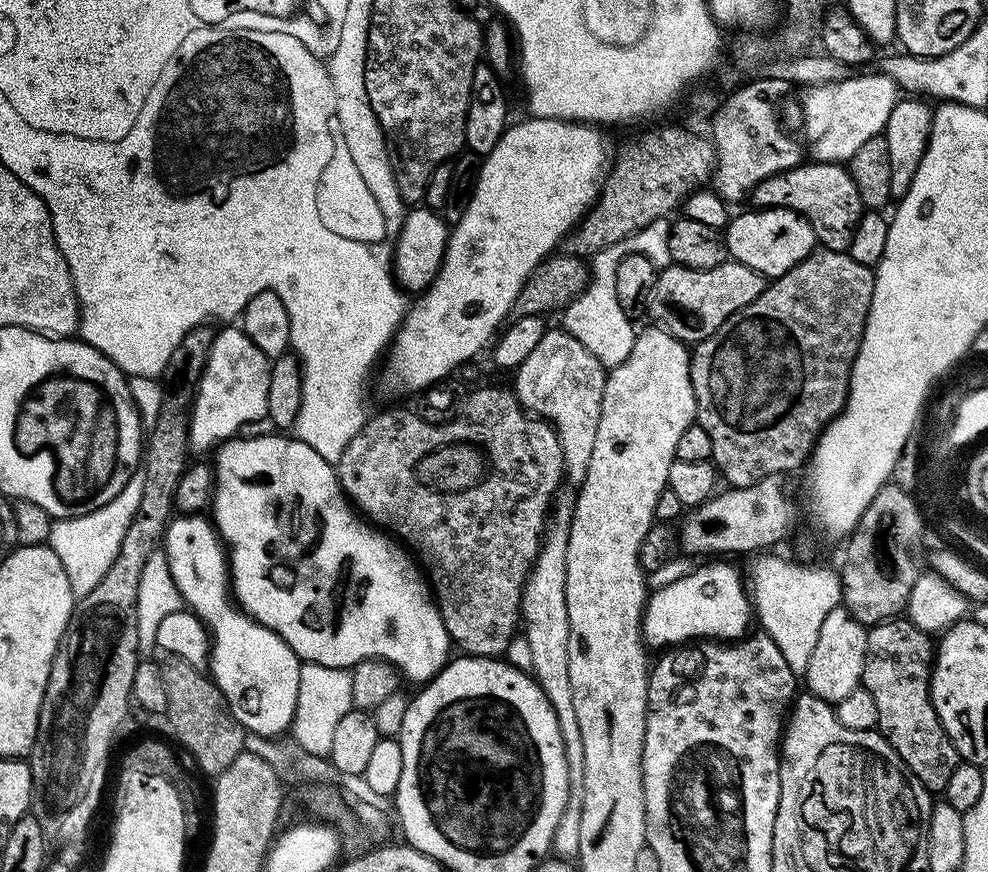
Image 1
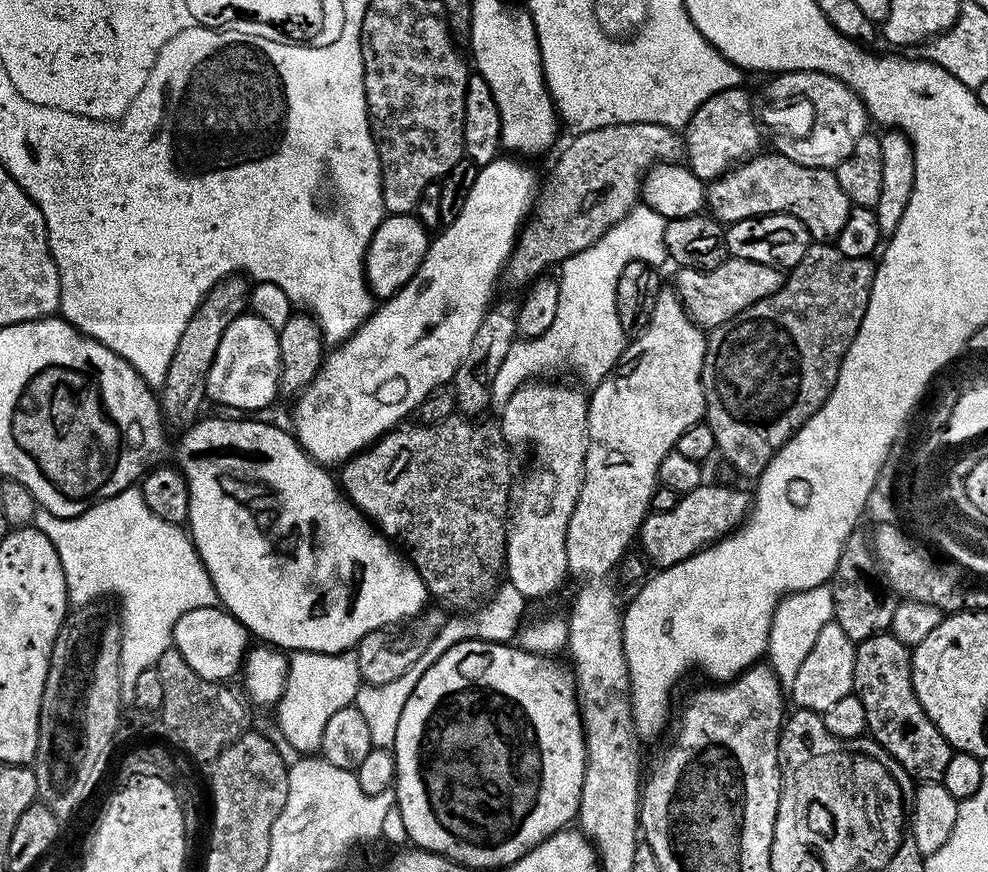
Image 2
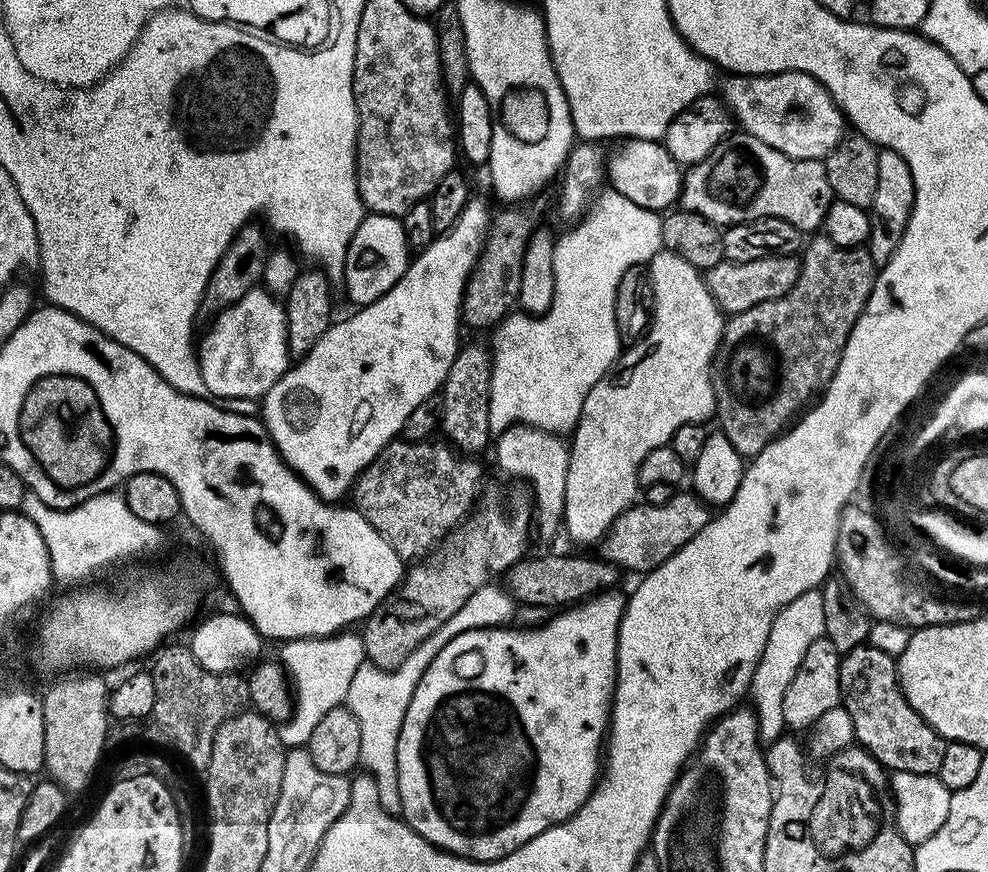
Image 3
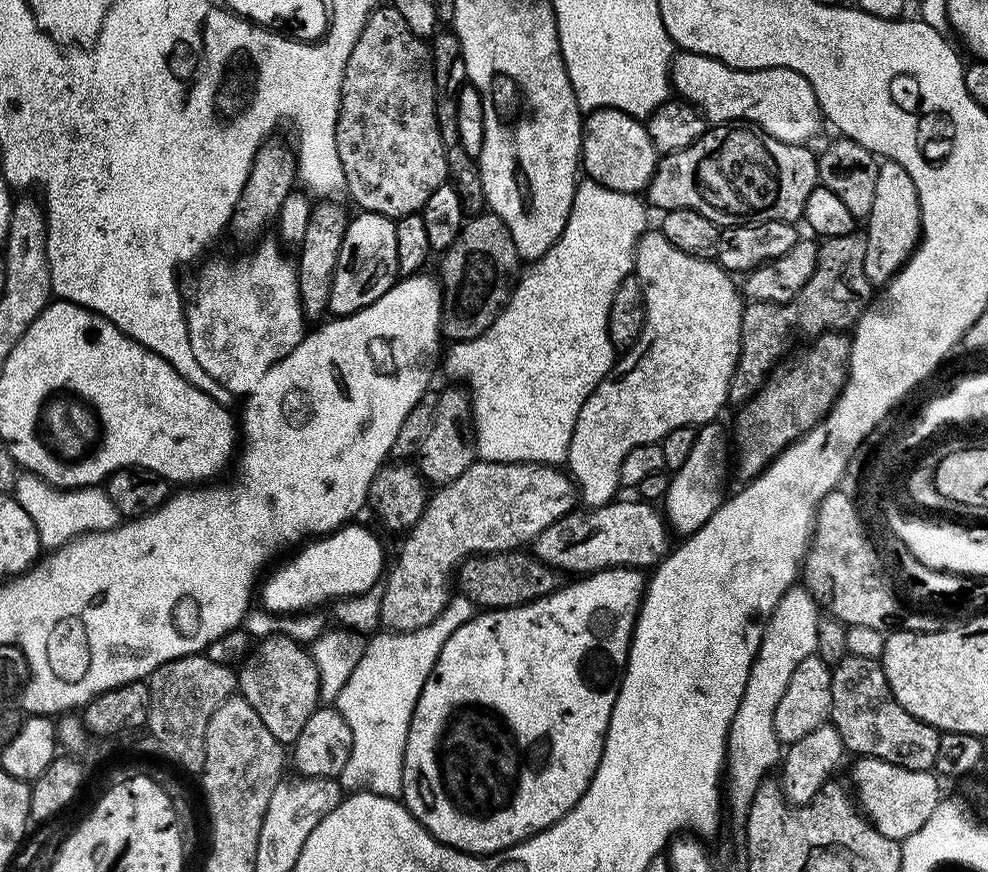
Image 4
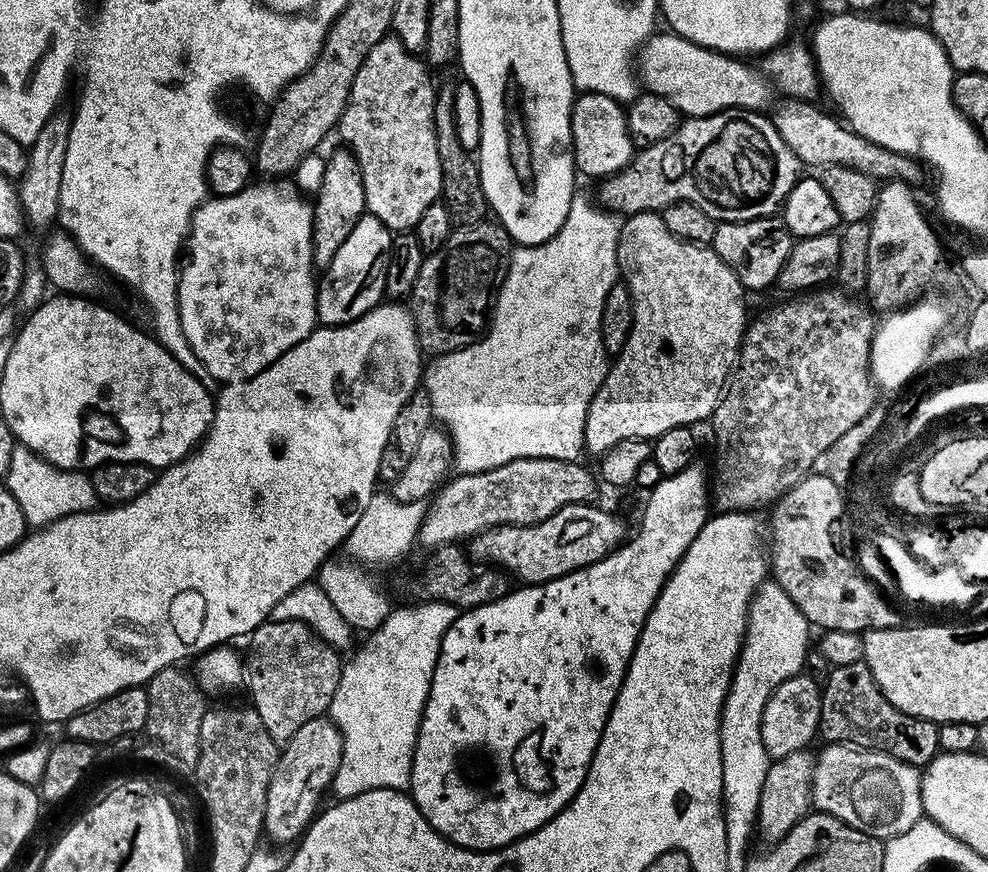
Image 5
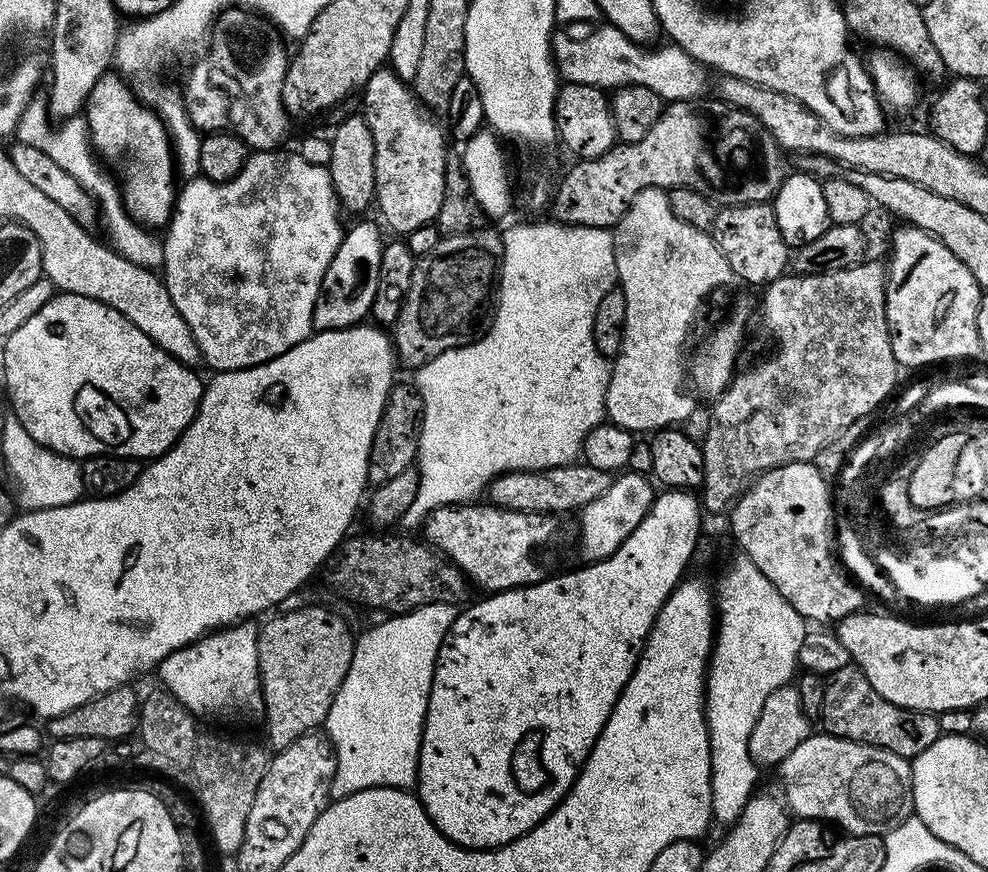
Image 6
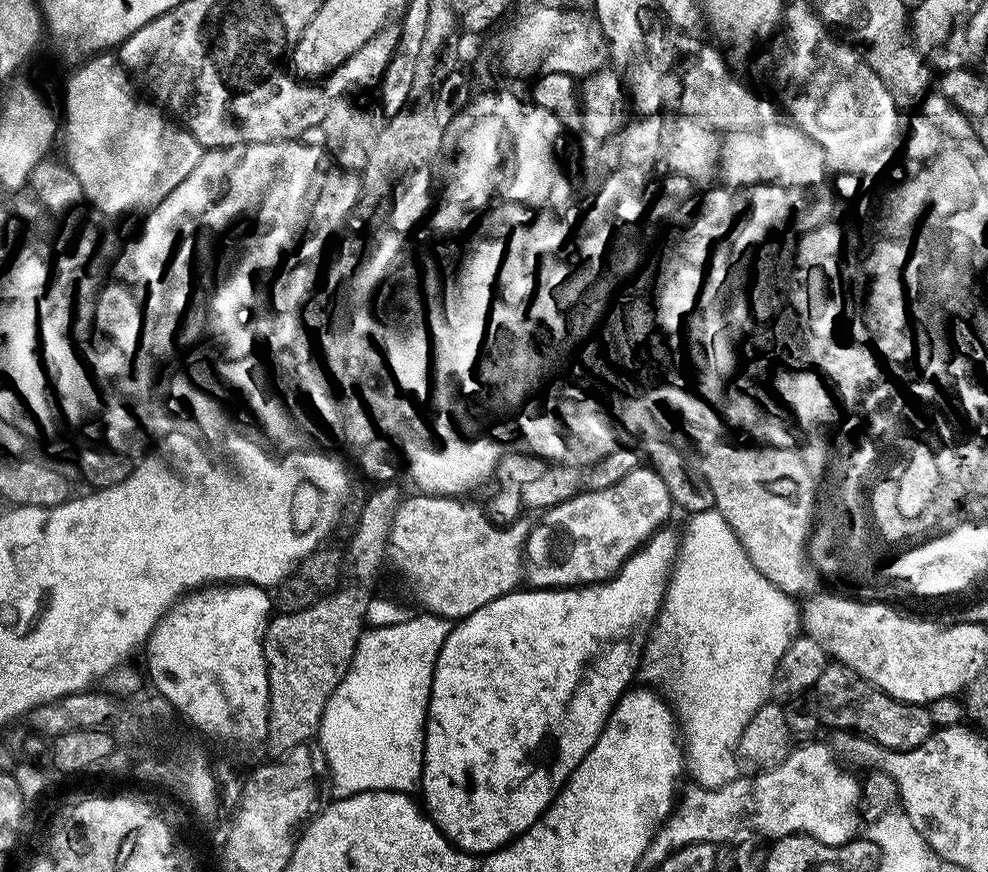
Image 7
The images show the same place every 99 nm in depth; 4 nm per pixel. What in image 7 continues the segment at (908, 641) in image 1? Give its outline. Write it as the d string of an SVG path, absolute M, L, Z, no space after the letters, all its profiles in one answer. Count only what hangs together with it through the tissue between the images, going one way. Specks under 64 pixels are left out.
M830 662L826 670L822 670L822 678L818 678L814 691L821 706L822 725L840 728L836 730L844 734L865 736L868 740L873 740L892 752L914 750L918 746L922 746L922 742L926 742L926 738L930 738L933 734L934 725L925 705L907 704L901 700L895 700L892 696L887 696L883 690L875 688L869 680L864 680L845 664Z

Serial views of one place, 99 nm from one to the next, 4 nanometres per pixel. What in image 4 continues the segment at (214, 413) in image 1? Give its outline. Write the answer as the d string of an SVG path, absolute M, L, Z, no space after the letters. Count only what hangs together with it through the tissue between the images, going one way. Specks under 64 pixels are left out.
M261 239L251 249L252 257L244 256L236 261L205 259L199 265L200 273L196 276L192 297L189 295L186 300L190 346L194 350L194 358L198 358L198 366L202 366L210 378L222 382L226 390L237 394L252 392L254 386L262 382L262 374L286 358L286 354L290 354L290 350L294 350L294 346L298 346L298 342L306 335L293 257L288 257L275 239L268 239Z

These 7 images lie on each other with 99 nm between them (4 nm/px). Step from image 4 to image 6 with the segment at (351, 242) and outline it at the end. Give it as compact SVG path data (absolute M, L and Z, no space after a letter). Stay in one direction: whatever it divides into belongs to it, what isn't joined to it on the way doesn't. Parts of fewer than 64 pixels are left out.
M356 224L341 235L340 245L331 253L314 302L313 329L329 332L335 328L351 328L371 313L384 245L379 230L372 224Z

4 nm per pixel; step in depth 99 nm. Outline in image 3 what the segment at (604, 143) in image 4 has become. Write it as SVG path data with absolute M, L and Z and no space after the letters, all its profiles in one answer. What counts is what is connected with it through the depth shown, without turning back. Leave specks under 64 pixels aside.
M628 138L616 152L616 157L609 159L606 164L606 180L610 185L611 191L622 198L630 198L630 202L642 206L651 212L663 213L671 209L680 199L680 189L684 186L684 172L681 165L670 158L670 154L664 149L663 143L658 140L645 140L643 138Z

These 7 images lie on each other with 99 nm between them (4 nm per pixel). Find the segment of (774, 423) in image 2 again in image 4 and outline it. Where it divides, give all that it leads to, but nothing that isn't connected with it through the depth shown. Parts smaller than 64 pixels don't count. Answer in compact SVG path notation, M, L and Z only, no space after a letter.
M859 231L841 236L827 237L819 245L817 265L805 286L798 290L796 297L785 304L749 303L742 314L742 334L740 335L740 357L736 363L736 373L728 387L728 398L733 405L740 406L753 397L764 386L766 377L781 363L780 355L792 336L792 328L805 332L808 338L833 330L848 330L859 320L864 309L874 299L874 285L866 278L866 238Z

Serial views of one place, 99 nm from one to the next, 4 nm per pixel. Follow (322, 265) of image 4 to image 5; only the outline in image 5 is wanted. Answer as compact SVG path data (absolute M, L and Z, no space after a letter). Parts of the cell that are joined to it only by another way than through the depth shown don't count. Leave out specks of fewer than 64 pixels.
M340 146L331 157L327 157L325 176L322 178L320 191L314 196L312 214L312 263L323 270L334 262L334 254L338 254L338 246L346 242L350 230L358 226L361 216L365 215L366 194L362 190L362 174L358 162L347 148Z

